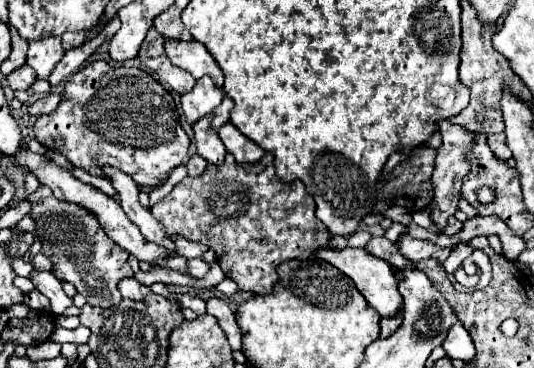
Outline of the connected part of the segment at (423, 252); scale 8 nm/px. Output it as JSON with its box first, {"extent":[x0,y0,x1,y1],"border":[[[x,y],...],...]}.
{"extent":[399,237,453,263],"border":[[[403,237],[399,241],[399,251],[401,255],[405,255],[409,261],[417,263],[423,259],[437,259],[439,263],[443,263],[453,247],[439,247],[431,241],[421,241],[421,239],[411,239],[411,237]]]}

